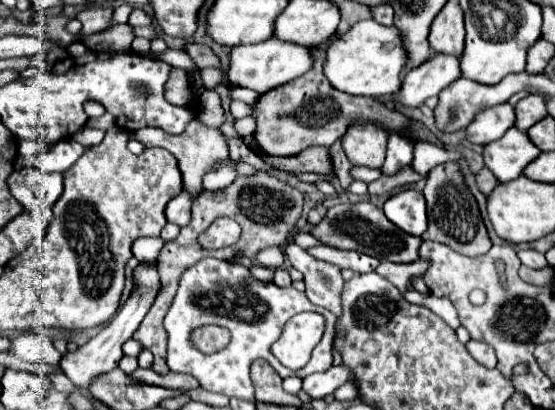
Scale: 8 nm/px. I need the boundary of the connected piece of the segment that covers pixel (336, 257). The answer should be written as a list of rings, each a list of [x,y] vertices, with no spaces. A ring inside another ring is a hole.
[[[316,245],[306,251],[320,261],[328,261],[340,269],[352,269],[356,273],[372,273],[378,265],[378,259],[358,253],[358,251],[340,251],[340,249],[324,247],[324,245]]]

